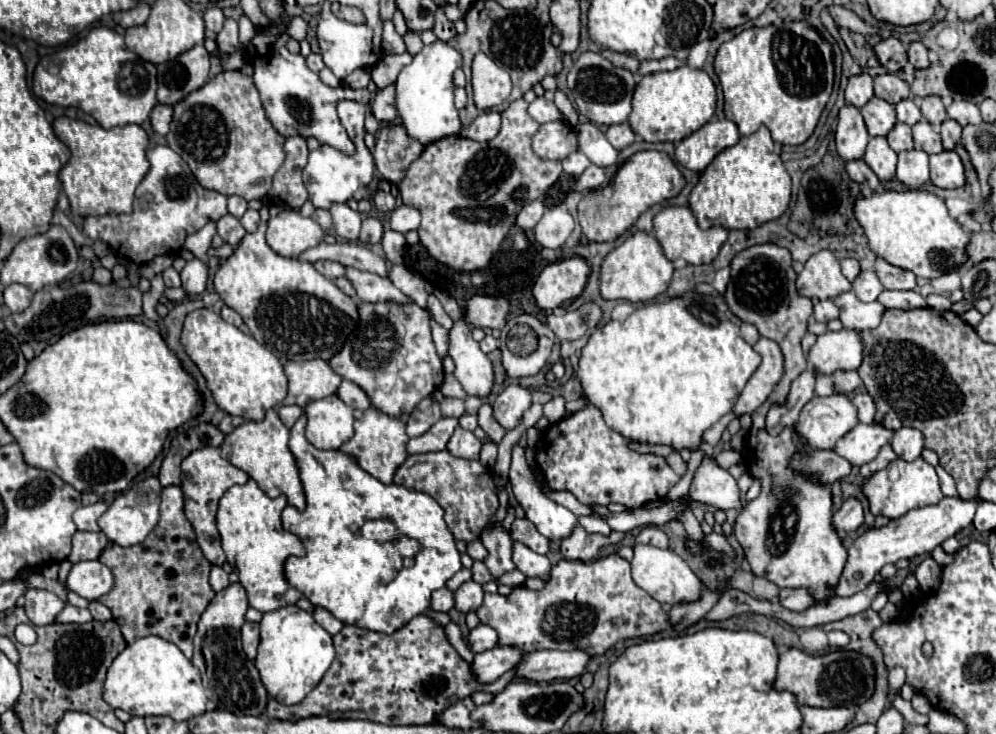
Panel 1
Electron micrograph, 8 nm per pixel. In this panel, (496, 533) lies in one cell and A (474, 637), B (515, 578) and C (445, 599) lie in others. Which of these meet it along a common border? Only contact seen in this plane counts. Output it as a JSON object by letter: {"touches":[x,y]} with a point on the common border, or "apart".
{"A":"apart","B":{"touches":[504,573]},"C":"apart"}

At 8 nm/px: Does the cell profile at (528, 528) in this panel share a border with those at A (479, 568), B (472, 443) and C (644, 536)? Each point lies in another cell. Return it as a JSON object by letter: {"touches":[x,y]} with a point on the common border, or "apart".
{"A":"apart","B":"apart","C":"apart"}

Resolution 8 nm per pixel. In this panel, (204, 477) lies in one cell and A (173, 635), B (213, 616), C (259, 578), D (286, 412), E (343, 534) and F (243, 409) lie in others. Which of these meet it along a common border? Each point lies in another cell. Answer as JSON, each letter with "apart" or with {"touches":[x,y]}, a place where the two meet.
{"A":{"touches":[193,527]},"B":"apart","C":{"touches":[216,514]},"D":"apart","E":"apart","F":"apart"}

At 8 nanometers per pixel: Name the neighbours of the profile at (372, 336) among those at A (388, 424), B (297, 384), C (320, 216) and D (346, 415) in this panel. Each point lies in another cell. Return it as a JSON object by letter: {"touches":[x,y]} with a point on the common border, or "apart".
{"A":{"touches":[385,413]},"B":{"touches":[334,371]},"C":"apart","D":"apart"}

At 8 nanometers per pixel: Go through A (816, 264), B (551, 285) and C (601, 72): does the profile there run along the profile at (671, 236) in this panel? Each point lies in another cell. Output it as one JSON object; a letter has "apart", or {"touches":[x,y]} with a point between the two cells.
{"A":"apart","B":"apart","C":"apart"}

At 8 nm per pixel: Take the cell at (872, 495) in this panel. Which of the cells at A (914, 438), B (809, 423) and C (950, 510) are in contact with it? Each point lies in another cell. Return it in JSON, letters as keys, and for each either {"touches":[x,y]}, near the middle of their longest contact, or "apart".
{"A":{"touches":[906,460]},"B":"apart","C":{"touches":[916,508]}}

